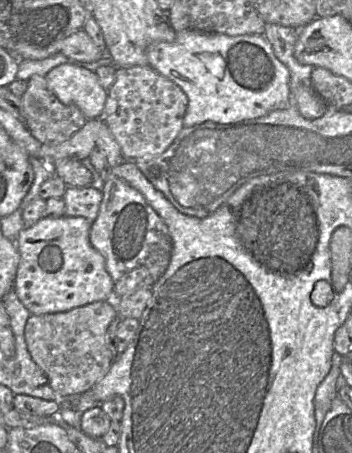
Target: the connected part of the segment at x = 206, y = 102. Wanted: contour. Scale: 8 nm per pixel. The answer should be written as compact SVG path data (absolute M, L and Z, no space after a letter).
M184 30L178 32L171 43L155 42L151 44L146 55L151 68L171 80L186 94L188 105L183 118L184 127L204 122L235 124L259 118L271 111L289 106L290 72L275 56L272 46L262 35L228 36Z

